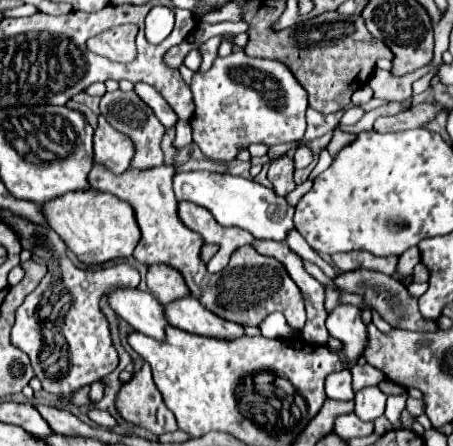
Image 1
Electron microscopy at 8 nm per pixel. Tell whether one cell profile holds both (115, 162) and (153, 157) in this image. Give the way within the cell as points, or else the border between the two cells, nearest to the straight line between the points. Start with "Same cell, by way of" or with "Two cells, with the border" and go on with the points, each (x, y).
Two cells, with the border (99, 114), (104, 116), (118, 132), (122, 132), (133, 142), (133, 158), (127, 171)

